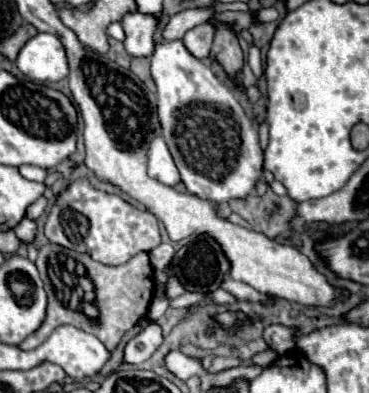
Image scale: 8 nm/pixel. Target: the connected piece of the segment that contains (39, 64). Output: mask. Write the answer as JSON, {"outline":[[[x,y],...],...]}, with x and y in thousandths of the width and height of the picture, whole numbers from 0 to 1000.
{"outline":[[[144,87],[89,92],[46,142],[46,173],[100,209],[146,211],[187,188],[171,112]]]}

